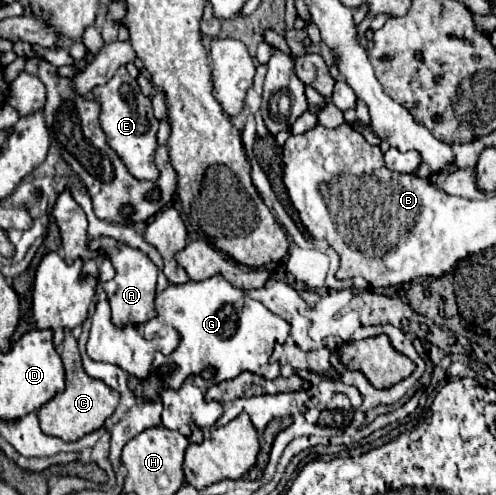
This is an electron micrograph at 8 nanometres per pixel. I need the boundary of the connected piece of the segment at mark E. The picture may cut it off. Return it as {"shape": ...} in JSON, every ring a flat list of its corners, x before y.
{"shape":[[120,66,114,78,104,86,96,86,92,94,94,94,94,100,100,102,102,106,100,124,106,134,106,142,122,158,128,172,138,180,156,180,158,170,154,166,154,150,156,150,158,120,152,116,152,104,142,94,136,78,132,78,128,70]]}

